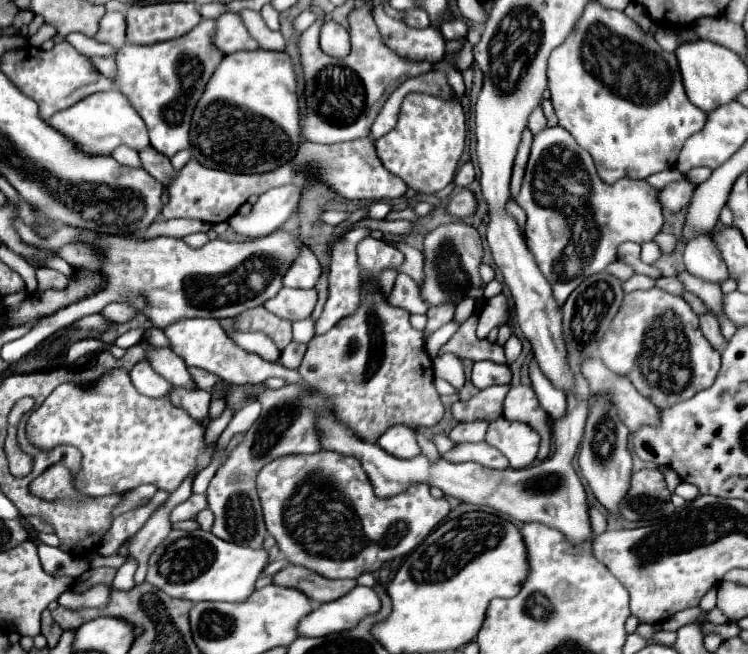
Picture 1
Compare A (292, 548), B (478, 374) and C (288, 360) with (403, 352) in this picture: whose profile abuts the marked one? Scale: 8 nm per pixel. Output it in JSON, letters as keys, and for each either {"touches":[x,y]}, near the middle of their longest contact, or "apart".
{"A":{"touches":[260,470]},"B":"apart","C":{"touches":[302,358]}}

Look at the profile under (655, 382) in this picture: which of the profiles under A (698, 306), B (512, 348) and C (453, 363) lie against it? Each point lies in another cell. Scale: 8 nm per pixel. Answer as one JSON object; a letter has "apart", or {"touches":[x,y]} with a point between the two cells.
{"A":{"touches":[689,305]},"B":"apart","C":"apart"}

